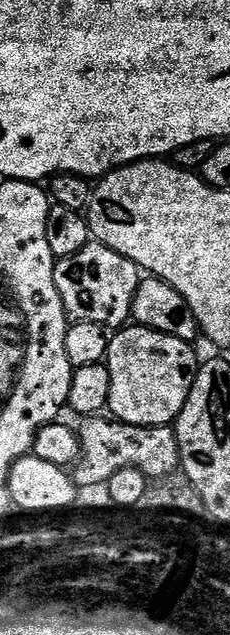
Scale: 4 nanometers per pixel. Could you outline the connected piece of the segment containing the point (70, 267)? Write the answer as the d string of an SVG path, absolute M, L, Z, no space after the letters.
M90 242L79 250L79 254L62 256L55 263L55 286L59 290L59 298L63 298L65 315L73 322L91 322L100 324L106 330L117 330L130 323L133 315L135 294L139 290L143 273L135 262L123 258L115 250L105 244Z

